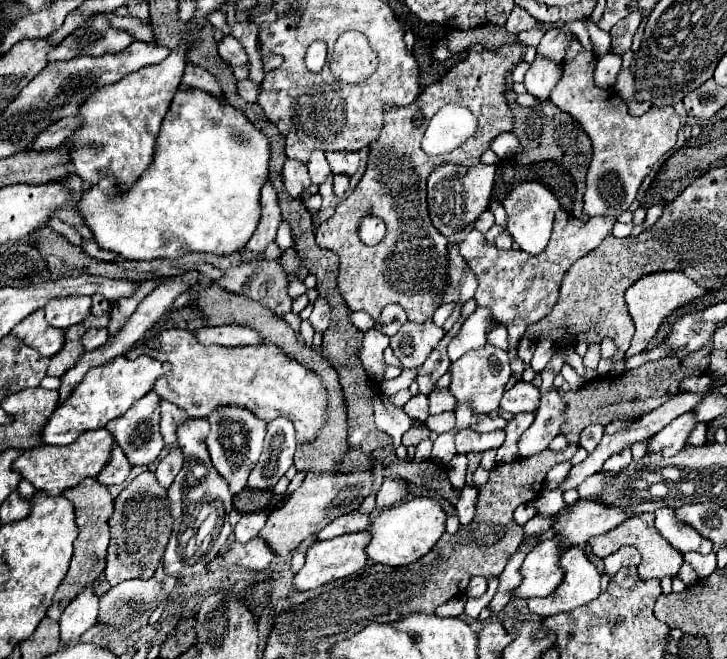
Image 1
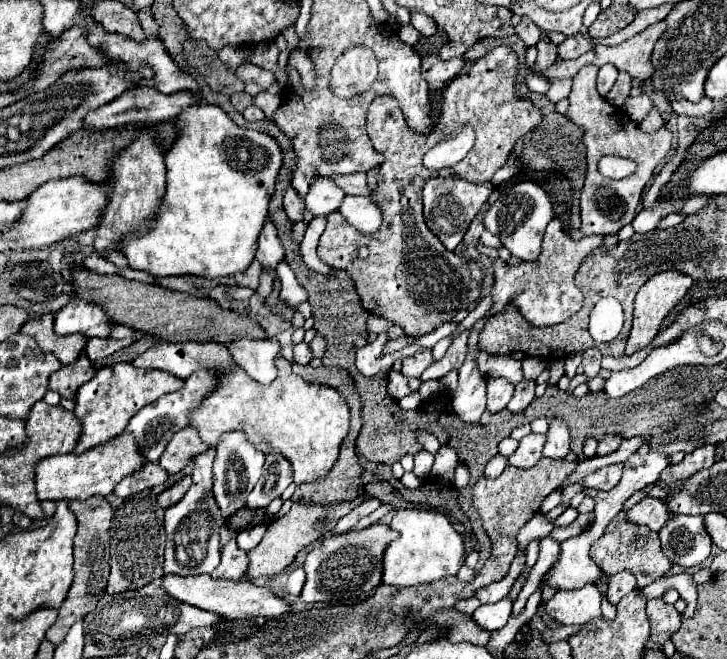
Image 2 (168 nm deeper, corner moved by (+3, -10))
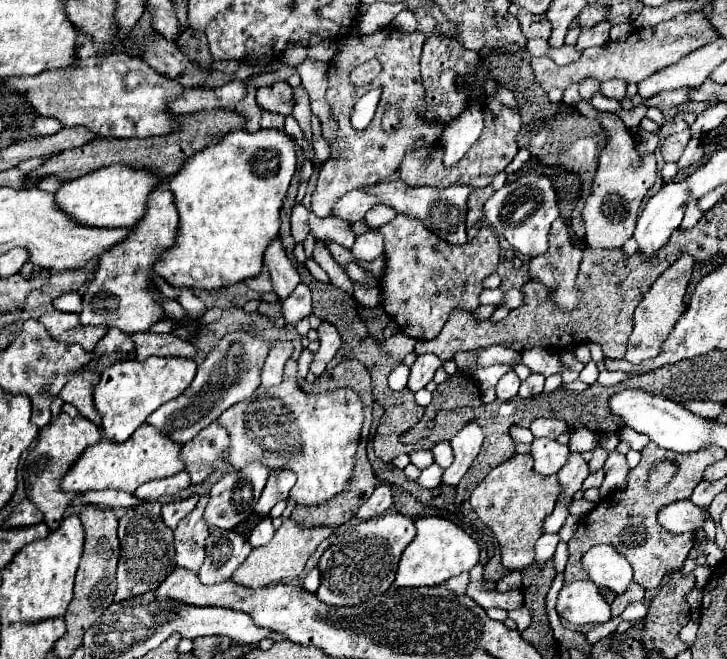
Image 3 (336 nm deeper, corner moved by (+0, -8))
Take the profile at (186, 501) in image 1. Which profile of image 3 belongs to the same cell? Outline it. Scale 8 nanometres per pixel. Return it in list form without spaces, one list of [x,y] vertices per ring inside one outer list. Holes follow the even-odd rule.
[[[202,496],[198,506],[180,522],[174,530],[174,548],[176,548],[176,564],[198,572],[204,562],[204,540],[208,536],[208,524],[204,524],[204,506],[208,504],[208,496]]]

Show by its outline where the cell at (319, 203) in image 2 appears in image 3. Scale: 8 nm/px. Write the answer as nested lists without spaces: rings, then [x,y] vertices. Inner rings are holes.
[[[352,190],[352,192],[344,194],[344,198],[340,198],[340,202],[336,202],[332,214],[340,216],[342,220],[346,220],[346,222],[352,224],[352,222],[362,220],[364,214],[366,214],[372,206],[376,206],[376,204],[380,204],[380,202],[382,202],[382,200],[380,200],[378,196],[372,196],[372,194],[364,192],[364,190]]]

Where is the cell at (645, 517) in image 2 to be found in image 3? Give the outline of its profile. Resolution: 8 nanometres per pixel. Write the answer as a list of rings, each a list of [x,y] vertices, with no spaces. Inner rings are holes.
[[[682,500],[682,502],[674,502],[666,508],[662,508],[658,512],[658,520],[660,524],[674,534],[680,532],[692,532],[696,528],[702,528],[704,522],[710,518],[708,508],[700,508],[696,504],[692,504],[690,500]]]

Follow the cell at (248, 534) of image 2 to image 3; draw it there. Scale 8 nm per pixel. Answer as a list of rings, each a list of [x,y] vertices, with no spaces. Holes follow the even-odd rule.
[[[264,518],[254,530],[252,530],[252,534],[250,534],[250,544],[254,546],[254,548],[258,548],[258,546],[266,546],[270,540],[272,540],[272,536],[274,536],[274,526],[272,526],[272,518]]]

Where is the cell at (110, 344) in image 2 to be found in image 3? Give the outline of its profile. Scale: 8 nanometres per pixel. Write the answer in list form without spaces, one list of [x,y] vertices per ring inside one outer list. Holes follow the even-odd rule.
[[[108,330],[108,334],[96,344],[94,354],[108,354],[108,352],[124,352],[124,354],[132,354],[134,352],[134,344],[132,340],[120,332],[120,330]]]

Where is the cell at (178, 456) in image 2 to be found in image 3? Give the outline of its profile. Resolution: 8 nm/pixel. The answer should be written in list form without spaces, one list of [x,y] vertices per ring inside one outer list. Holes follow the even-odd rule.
[[[212,422],[196,438],[182,446],[182,458],[186,462],[186,472],[192,476],[194,484],[216,480],[230,470],[224,454],[230,450],[228,432]]]

